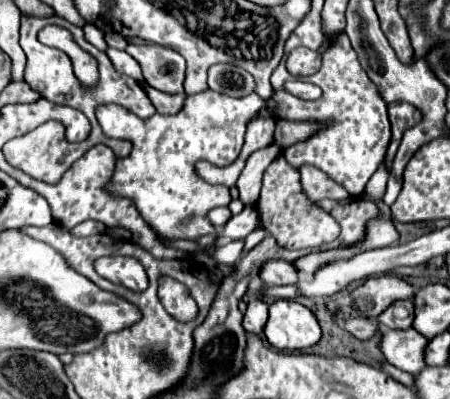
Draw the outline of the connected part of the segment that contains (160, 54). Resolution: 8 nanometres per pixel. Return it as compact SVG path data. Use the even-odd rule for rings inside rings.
M129 44L127 54L139 62L149 86L169 94L183 92L185 58L181 54L151 44Z

